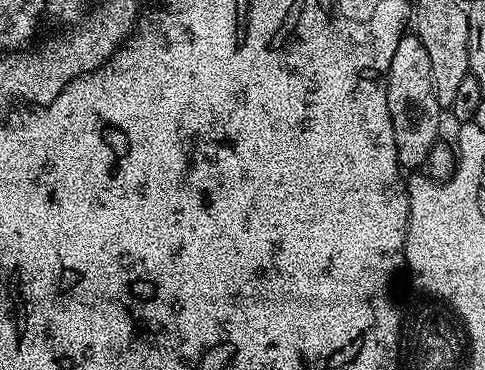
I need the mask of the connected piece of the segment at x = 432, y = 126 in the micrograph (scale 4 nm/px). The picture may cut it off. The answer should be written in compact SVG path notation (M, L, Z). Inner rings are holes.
M406 32L398 40L398 48L394 48L394 57L390 59L390 68L388 69L388 87L386 88L386 100L388 101L388 107L390 108L390 120L392 121L392 127L394 128L394 144L396 145L396 151L398 152L398 161L400 161L401 167L408 168L408 166L416 166L412 168L420 168L425 165L430 156L431 149L437 144L440 134L440 114L442 114L442 108L438 104L438 100L434 96L434 75L430 72L430 56L426 53L426 48L422 45L422 40L416 35L415 32Z

